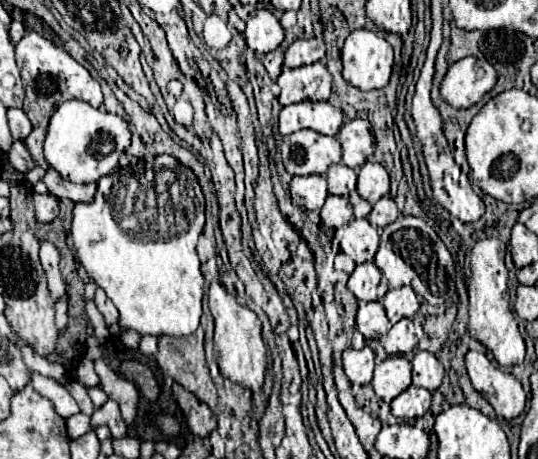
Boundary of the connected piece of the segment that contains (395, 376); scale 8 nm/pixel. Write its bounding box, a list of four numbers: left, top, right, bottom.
[374,356,412,402]

